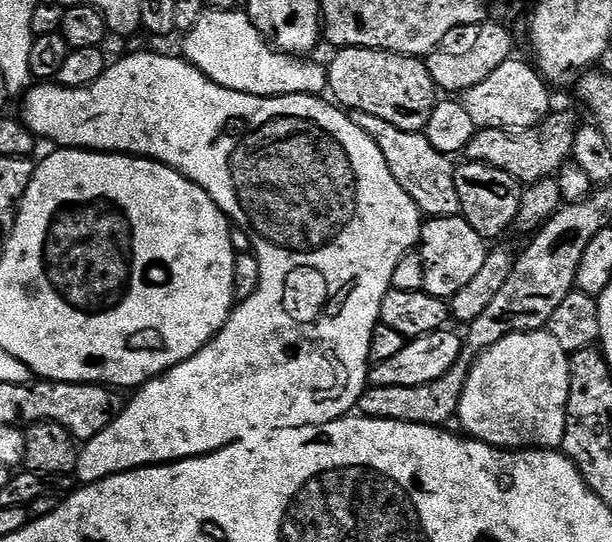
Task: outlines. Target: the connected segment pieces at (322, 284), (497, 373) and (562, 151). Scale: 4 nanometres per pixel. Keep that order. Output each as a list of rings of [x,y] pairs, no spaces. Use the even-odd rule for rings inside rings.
[[[138,52],[134,56],[122,57],[117,64],[116,61],[109,63],[102,78],[85,88],[64,88],[59,82],[37,83],[28,89],[23,100],[22,123],[41,141],[53,140],[56,143],[53,145],[60,148],[83,148],[90,152],[110,152],[156,160],[206,190],[206,194],[210,194],[212,201],[223,210],[229,221],[249,235],[252,252],[260,263],[259,290],[248,300],[241,300],[233,307],[219,334],[206,346],[202,346],[198,354],[186,358],[186,362],[174,366],[163,376],[156,376],[148,383],[141,384],[135,389],[133,396],[136,397],[117,412],[116,420],[110,422],[110,426],[102,430],[102,434],[80,448],[80,460],[76,464],[74,476],[81,485],[97,484],[100,480],[135,468],[151,468],[158,464],[174,464],[178,460],[205,456],[243,440],[251,441],[261,434],[325,424],[349,415],[359,405],[361,394],[369,387],[370,338],[376,325],[380,323],[382,298],[386,298],[386,294],[392,291],[394,270],[400,259],[420,243],[422,213],[410,194],[406,194],[406,190],[398,186],[394,174],[390,174],[390,166],[382,150],[378,150],[375,142],[365,132],[358,130],[358,126],[354,126],[351,115],[345,109],[327,99],[324,101],[320,96],[252,96],[248,92],[230,90],[206,78],[202,70],[179,55],[163,56],[160,52]]]
[[[546,330],[528,333],[514,333],[506,338],[502,338],[500,342],[490,346],[480,356],[476,358],[471,370],[468,371],[468,381],[460,395],[460,410],[458,413],[458,424],[465,428],[463,431],[467,433],[471,439],[481,440],[484,444],[492,444],[496,448],[506,448],[509,450],[556,450],[563,445],[564,431],[566,430],[566,418],[568,417],[568,391],[570,390],[570,378],[572,370],[570,367],[569,353],[562,350],[562,346],[558,346],[558,341]]]
[[[556,110],[534,128],[517,132],[506,129],[476,130],[462,152],[471,163],[489,164],[506,170],[506,174],[520,181],[521,185],[537,184],[539,180],[553,179],[572,160],[577,127],[578,121],[574,113]]]

